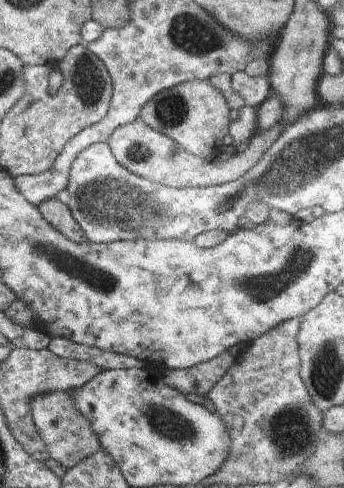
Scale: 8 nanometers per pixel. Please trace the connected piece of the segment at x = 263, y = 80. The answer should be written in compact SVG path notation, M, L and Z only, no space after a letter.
M244 70L234 72L231 75L231 84L232 91L245 99L246 106L257 108L272 94L271 83L266 75L253 78Z

